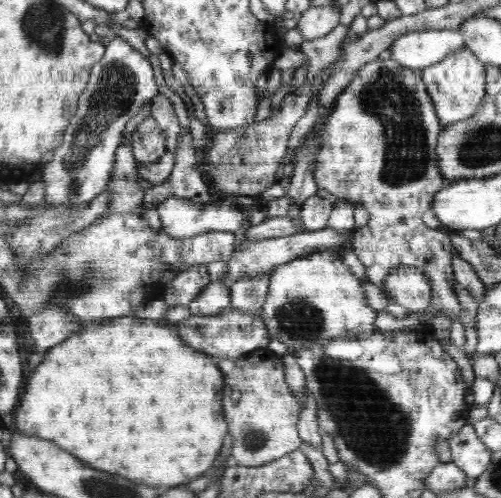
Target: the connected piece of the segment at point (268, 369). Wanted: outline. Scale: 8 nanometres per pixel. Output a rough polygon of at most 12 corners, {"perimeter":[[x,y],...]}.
{"perimeter":[[264,347],[220,360],[233,463],[300,450],[300,400]]}

